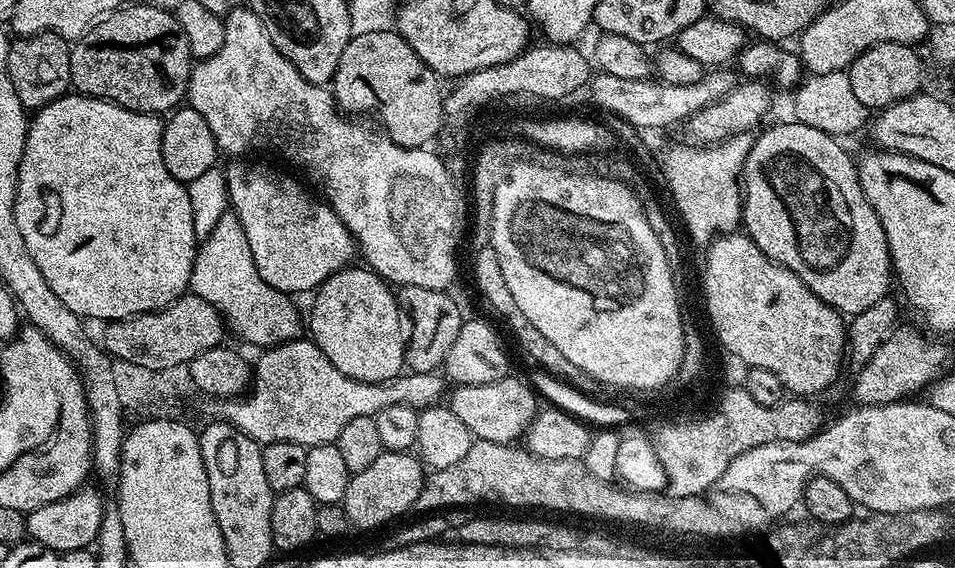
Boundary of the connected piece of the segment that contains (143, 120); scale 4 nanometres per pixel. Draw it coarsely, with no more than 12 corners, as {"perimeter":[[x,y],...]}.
{"perimeter":[[65,94],[31,117],[14,214],[76,316],[189,291],[164,120]]}

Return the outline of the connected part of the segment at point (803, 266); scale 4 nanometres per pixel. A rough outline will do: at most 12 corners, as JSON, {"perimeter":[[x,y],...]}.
{"perimeter":[[776,124],[743,170],[742,228],[853,318],[892,251],[835,135]]}

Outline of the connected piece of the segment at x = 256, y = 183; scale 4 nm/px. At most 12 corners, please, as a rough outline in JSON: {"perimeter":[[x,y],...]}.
{"perimeter":[[226,168],[269,286],[315,290],[349,263],[336,213],[292,180]]}

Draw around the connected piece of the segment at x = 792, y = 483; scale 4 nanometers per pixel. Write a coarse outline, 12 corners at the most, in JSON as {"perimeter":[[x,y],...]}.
{"perimeter":[[811,438],[739,455],[719,487],[776,514],[801,505],[816,474]]}

